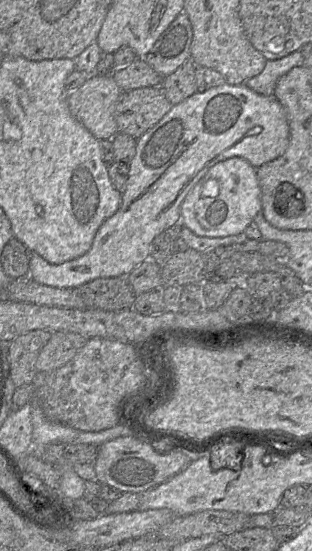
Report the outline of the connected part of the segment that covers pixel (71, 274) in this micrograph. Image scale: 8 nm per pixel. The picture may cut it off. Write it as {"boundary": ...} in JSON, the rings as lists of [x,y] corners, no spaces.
{"boundary":[[[229,83],[195,92],[173,105],[160,121],[137,138],[136,153],[129,164],[127,181],[121,192],[121,205],[100,225],[90,249],[61,264],[49,263],[39,254],[30,252],[28,275],[40,284],[59,288],[76,288],[96,278],[127,276],[139,264],[150,259],[150,245],[158,234],[175,223],[181,223],[181,203],[210,167],[228,158],[240,157],[258,168],[281,156],[289,145],[289,138],[286,113],[273,95],[261,95],[245,84]]]}

